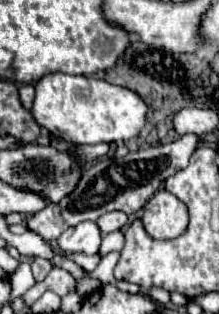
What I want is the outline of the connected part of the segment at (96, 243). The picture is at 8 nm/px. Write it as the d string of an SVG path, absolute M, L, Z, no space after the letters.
M79 222L77 226L71 226L61 234L57 244L67 254L97 254L101 246L101 230L97 222Z

